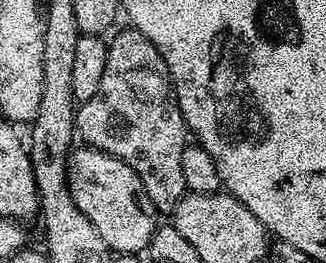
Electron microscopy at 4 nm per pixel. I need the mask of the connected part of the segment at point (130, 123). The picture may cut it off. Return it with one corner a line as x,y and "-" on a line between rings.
132,28
119,30
113,39
108,39
107,64
99,89
91,100
76,107
75,134
84,145
123,160
147,188
158,215
169,216
187,192
182,169
187,127
159,48
143,32

